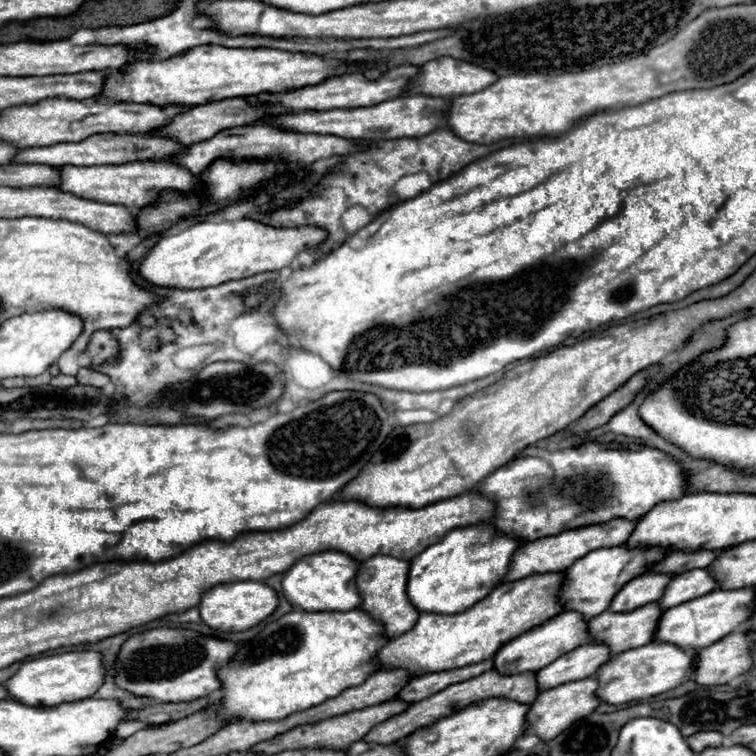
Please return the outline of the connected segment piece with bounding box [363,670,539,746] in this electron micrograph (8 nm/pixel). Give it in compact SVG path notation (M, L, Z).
M489 670L489 672L483 672L481 676L471 678L471 680L453 684L453 686L437 692L435 696L429 696L427 700L419 700L419 702L409 704L409 708L405 712L401 712L399 716L393 716L391 720L385 720L383 724L377 724L375 728L371 728L371 732L367 732L367 736L363 740L369 744L381 744L381 746L395 744L395 742L403 740L405 736L409 736L411 732L415 732L417 728L429 726L443 716L449 716L449 714L455 714L455 712L467 708L469 704L475 704L475 702L481 702L487 698L505 698L505 700L515 700L519 704L533 704L537 694L539 694L539 690L537 690L533 672L515 674L515 676L501 676L495 670Z

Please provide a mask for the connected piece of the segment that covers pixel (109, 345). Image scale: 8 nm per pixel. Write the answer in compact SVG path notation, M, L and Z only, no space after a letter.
M107 330L95 332L87 346L87 356L93 360L93 364L101 364L105 360L115 360L117 358L117 340Z

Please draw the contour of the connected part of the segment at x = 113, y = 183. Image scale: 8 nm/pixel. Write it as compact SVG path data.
M147 160L147 162L129 162L121 166L59 166L59 190L71 192L85 200L105 202L105 204L121 204L127 206L129 212L137 212L139 208L153 204L161 190L179 190L189 192L199 188L199 178L189 170L165 162L165 160Z

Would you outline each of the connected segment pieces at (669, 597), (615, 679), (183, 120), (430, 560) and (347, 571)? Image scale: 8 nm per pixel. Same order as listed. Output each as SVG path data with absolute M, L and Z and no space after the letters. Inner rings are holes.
M691 570L691 572L683 572L677 574L665 588L663 596L657 600L659 608L667 610L671 606L683 604L687 600L699 598L711 590L715 590L717 584L715 580L709 576L707 570Z
M651 642L651 644L645 644L643 648L633 648L633 650L615 654L595 674L595 678L599 680L599 688L595 696L601 702L607 702L611 706L621 706L621 704L663 694L669 688L681 682L687 682L691 678L693 660L695 660L695 652L685 654L681 648L673 644L663 644L663 642Z
M229 98L229 100L219 100L219 102L193 106L187 112L177 112L171 118L171 124L167 124L167 128L159 128L159 132L155 132L155 134L157 136L171 136L173 140L179 140L179 144L187 144L189 146L193 142L209 140L221 130L235 128L235 126L245 126L245 124L255 124L261 116L277 114L277 112L279 112L277 106L251 106L243 98Z
M487 524L455 528L409 562L407 598L419 612L459 614L481 600L507 572L511 554L523 542L497 534Z
M319 552L311 556L299 558L281 580L283 596L291 606L297 606L307 612L323 612L323 610L355 610L361 600L355 588L355 572L357 562L343 552Z

